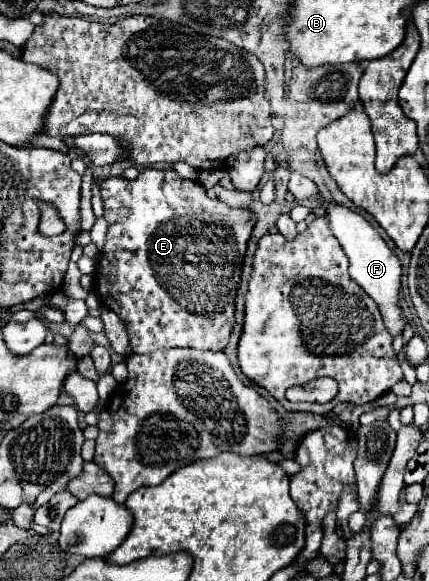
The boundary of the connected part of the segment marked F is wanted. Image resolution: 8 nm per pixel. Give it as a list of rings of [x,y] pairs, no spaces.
[[[340,204],[324,206],[324,210],[326,210],[326,218],[330,222],[332,234],[338,238],[338,242],[342,244],[342,248],[350,260],[350,266],[348,266],[350,278],[354,278],[354,282],[358,282],[362,286],[362,290],[370,298],[374,298],[392,338],[400,336],[408,324],[408,320],[402,312],[402,304],[400,304],[400,276],[402,276],[400,260],[392,254],[392,250],[386,246],[386,242],[380,238],[380,234],[368,224],[368,220],[364,216],[360,216],[356,210],[348,208],[348,206],[340,206]]]

